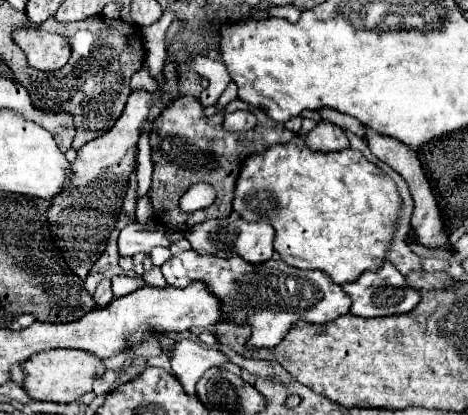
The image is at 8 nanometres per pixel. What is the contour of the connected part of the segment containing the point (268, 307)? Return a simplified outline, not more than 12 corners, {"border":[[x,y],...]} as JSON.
{"border":[[199,258],[161,266],[195,280],[225,320],[251,326],[249,348],[277,346],[291,324],[347,314],[351,298],[319,270],[281,260]]}

